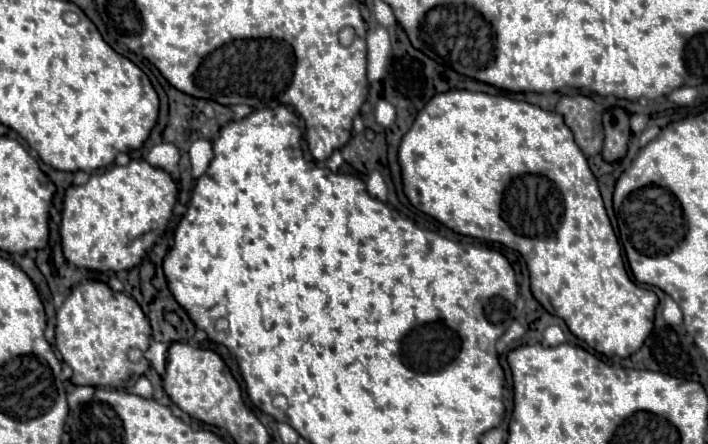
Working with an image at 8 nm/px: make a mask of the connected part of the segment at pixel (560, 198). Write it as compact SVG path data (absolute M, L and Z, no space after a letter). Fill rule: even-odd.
M450 90L444 94L436 94L416 116L412 128L406 132L406 136L400 142L400 150L398 150L398 162L402 166L402 180L404 180L404 194L408 196L408 200L422 210L424 214L432 216L434 220L442 222L444 226L448 226L450 230L464 234L464 236L474 236L474 238L482 238L488 242L500 242L516 252L520 252L528 264L530 270L530 286L532 286L532 294L534 298L554 316L564 318L564 322L568 324L570 332L576 334L580 340L584 340L590 348L594 348L596 352L604 354L604 356L620 356L620 358L628 358L632 356L636 350L640 350L640 346L644 344L644 340L648 338L648 334L652 332L654 326L654 314L656 314L656 306L658 306L658 296L652 290L640 288L636 286L626 268L624 268L624 260L622 260L622 252L620 252L620 244L618 238L612 230L610 218L606 214L600 190L598 190L598 182L588 166L586 156L582 154L582 150L578 148L578 144L574 142L574 134L572 130L566 126L562 114L558 112L548 112L542 110L540 106L528 104L528 102L520 102L520 100L512 100L506 96L492 96L486 92L470 92L470 90Z

